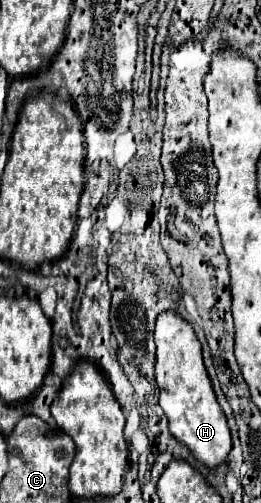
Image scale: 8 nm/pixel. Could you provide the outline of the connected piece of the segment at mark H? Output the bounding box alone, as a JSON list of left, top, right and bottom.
[156,310,232,468]

